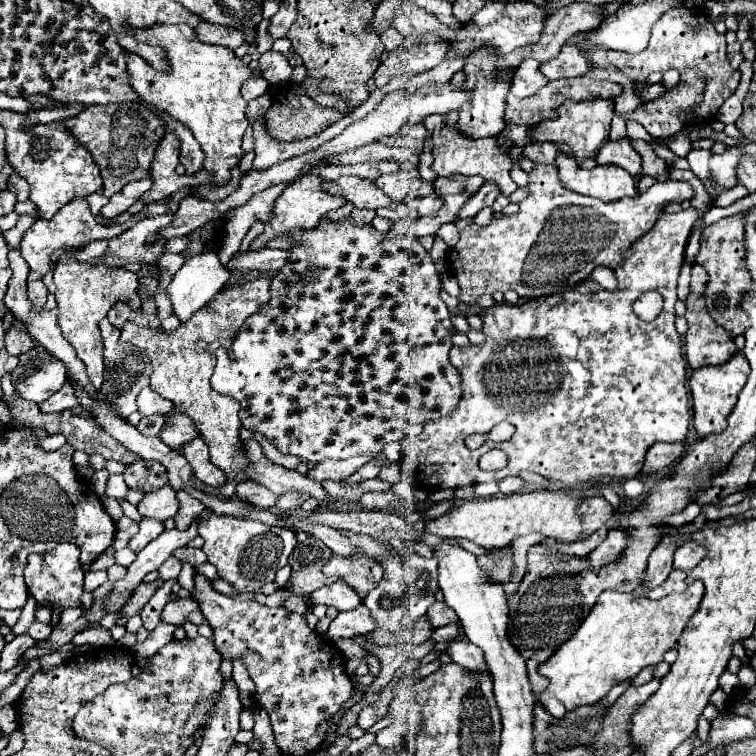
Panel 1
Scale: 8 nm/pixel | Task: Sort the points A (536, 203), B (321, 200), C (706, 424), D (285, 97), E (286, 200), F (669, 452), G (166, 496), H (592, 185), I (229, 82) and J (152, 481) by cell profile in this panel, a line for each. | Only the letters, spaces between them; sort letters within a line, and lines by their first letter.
A
B E
C
D
F
G
H
I
J

